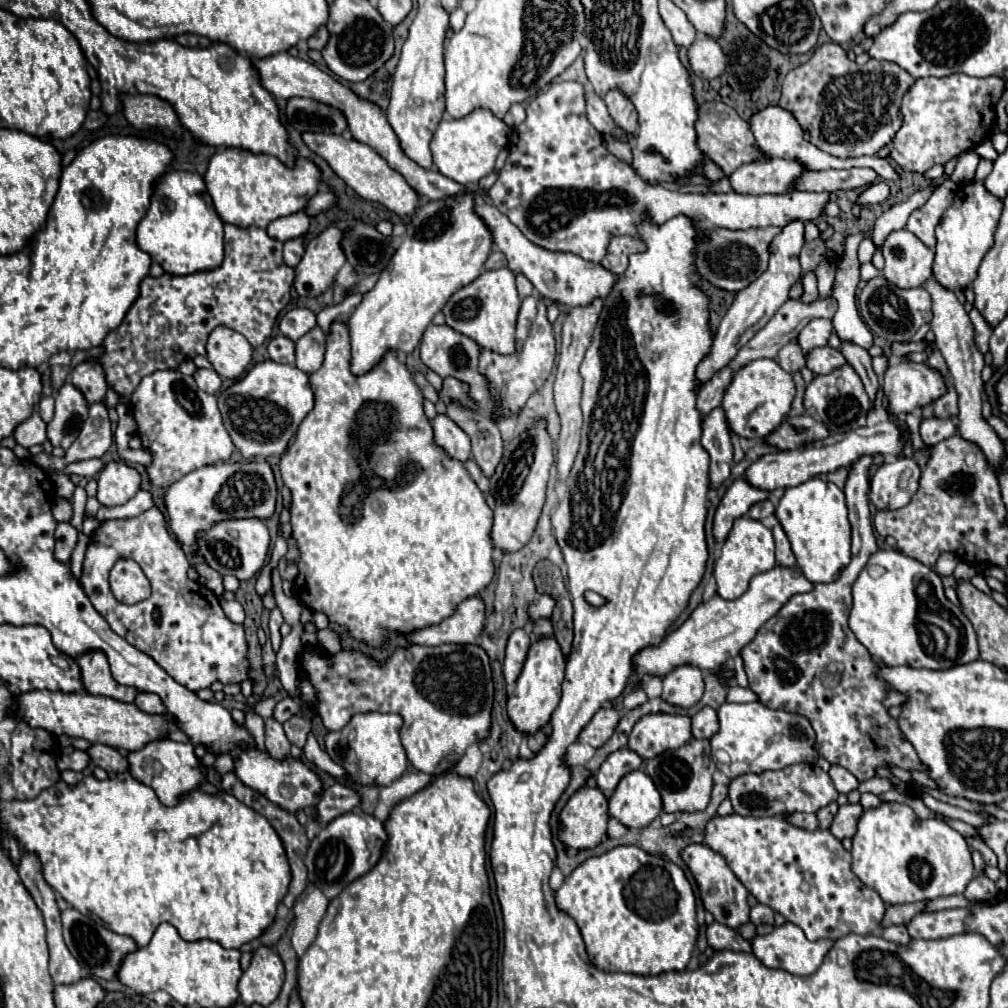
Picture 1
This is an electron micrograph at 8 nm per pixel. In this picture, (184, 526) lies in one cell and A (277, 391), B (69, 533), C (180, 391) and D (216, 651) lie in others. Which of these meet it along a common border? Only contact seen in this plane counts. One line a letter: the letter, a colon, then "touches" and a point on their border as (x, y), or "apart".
A: touches (254, 457)
B: apart
C: touches (185, 474)
D: touches (186, 556)

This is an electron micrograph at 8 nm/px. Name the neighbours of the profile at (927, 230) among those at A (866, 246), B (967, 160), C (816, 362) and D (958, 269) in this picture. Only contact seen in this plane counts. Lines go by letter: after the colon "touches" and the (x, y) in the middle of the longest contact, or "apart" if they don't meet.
A: apart
B: touches (953, 181)
C: apart
D: touches (941, 217)

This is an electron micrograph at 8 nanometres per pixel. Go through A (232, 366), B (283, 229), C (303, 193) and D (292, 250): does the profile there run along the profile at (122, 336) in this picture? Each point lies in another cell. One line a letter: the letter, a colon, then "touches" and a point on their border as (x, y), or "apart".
A: touches (233, 330)
B: touches (273, 238)
C: touches (246, 226)
D: touches (283, 259)

